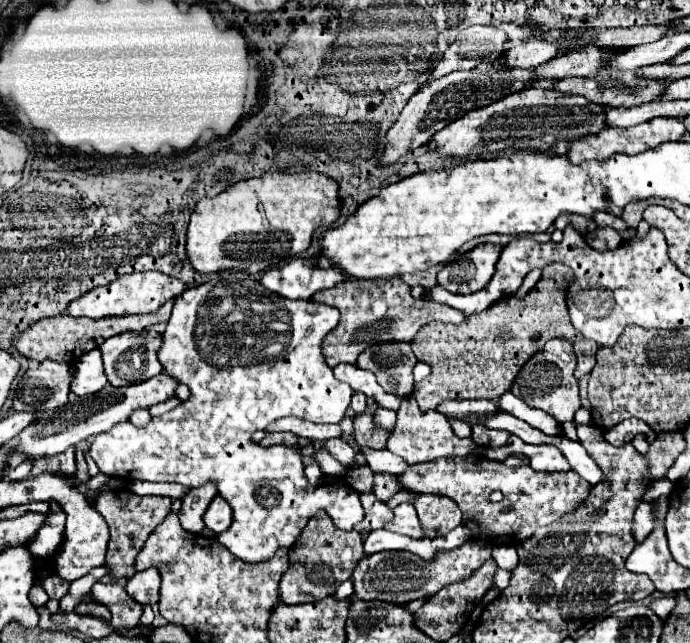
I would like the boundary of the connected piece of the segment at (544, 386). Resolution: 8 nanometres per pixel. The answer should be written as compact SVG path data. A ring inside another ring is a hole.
M553 338L549 340L541 352L533 354L529 358L529 362L521 368L521 372L517 374L517 378L513 380L511 392L523 400L527 406L531 408L539 408L545 410L547 414L551 414L559 424L563 422L571 422L573 414L577 412L577 408L581 406L579 402L579 388L577 388L577 378L573 376L575 370L575 354L573 354L573 344L569 340L559 340Z

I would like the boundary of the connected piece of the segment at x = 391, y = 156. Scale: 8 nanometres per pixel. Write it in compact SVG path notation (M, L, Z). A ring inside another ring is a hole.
M481 62L473 70L467 72L451 72L443 78L435 78L433 82L425 84L417 94L411 96L407 106L403 108L399 120L387 132L387 148L381 158L381 166L397 162L403 154L427 144L443 126L451 124L455 118L467 114L467 110L475 110L479 106L489 106L495 100L505 98L507 94L525 90L539 80L533 70L509 68L507 64L499 62Z

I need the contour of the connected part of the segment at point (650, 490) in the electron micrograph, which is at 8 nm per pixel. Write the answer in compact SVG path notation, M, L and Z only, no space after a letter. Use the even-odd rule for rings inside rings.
M661 478L661 480L653 482L651 486L647 486L647 494L643 494L643 502L653 502L659 496L671 494L671 490L673 490L673 484L667 478Z

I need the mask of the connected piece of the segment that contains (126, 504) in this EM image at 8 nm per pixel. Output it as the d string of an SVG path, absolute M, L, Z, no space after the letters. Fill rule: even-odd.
M103 492L97 502L95 510L101 512L101 516L107 520L109 530L111 530L111 540L109 540L109 550L107 550L107 572L121 578L121 576L131 576L135 574L135 554L143 548L145 540L151 536L151 532L163 522L163 518L169 514L171 500L165 496L137 496L137 494L127 494L127 492Z

